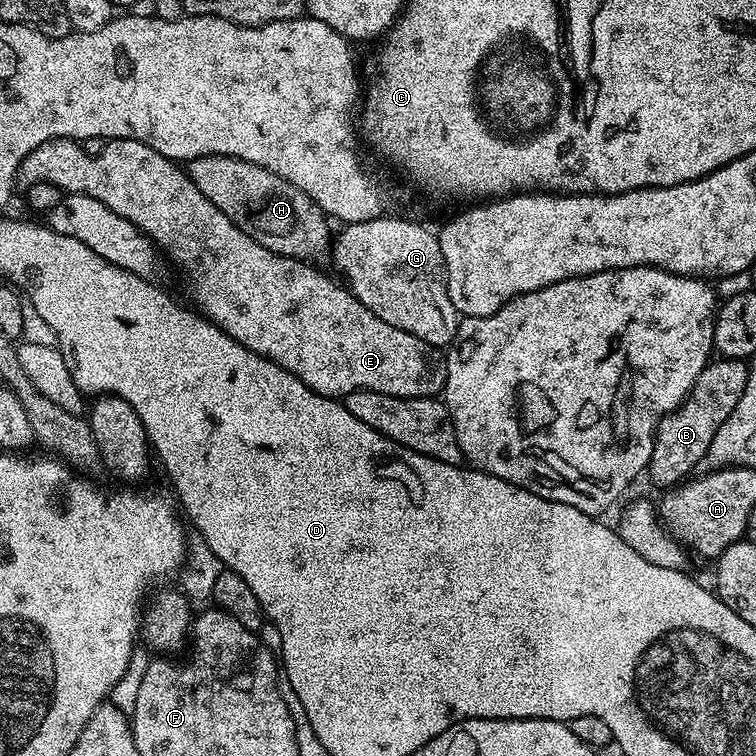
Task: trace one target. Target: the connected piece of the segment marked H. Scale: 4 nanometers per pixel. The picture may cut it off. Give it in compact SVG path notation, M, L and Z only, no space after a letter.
M200 156L196 160L187 161L186 171L194 186L198 186L198 190L202 190L202 194L206 194L206 198L210 198L210 202L214 202L214 206L218 206L218 210L222 210L222 214L226 214L226 218L230 218L230 222L238 226L238 230L250 234L250 238L266 246L266 250L274 250L274 254L282 254L305 262L316 262L319 256L329 255L329 217L325 216L305 192L298 190L298 186L283 180L278 174L257 164L236 160L233 156Z

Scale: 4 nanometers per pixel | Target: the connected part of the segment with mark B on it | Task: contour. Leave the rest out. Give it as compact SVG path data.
M716 358L704 367L688 397L673 412L663 416L656 427L652 456L646 469L654 483L675 486L693 475L692 467L699 465L706 450L710 450L710 442L714 442L718 426L722 426L722 422L730 418L734 406L738 406L738 398L742 398L742 390L746 390L747 377L748 364L743 360Z

